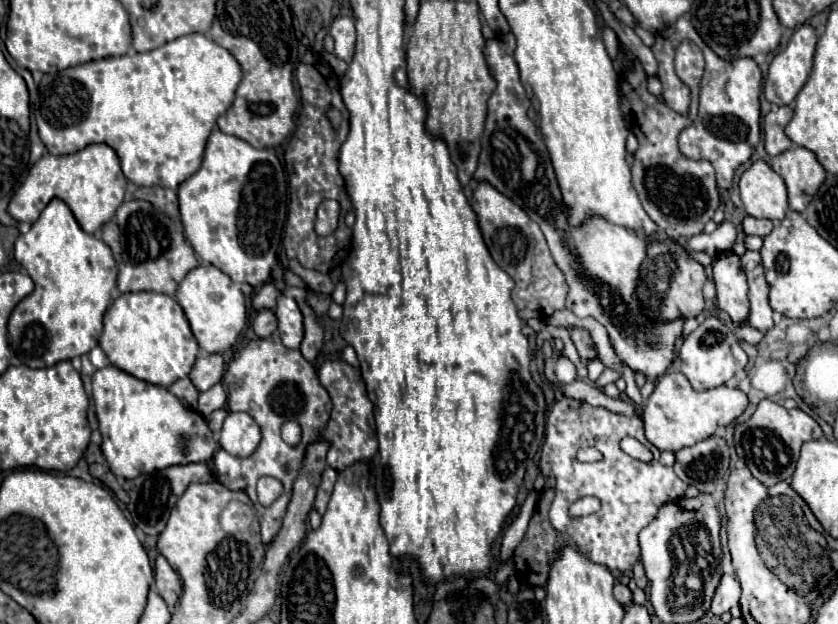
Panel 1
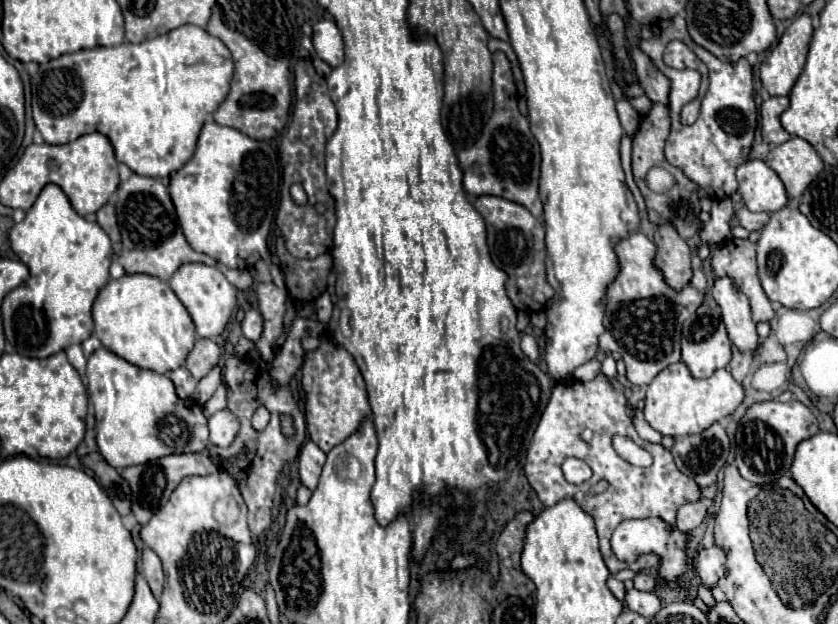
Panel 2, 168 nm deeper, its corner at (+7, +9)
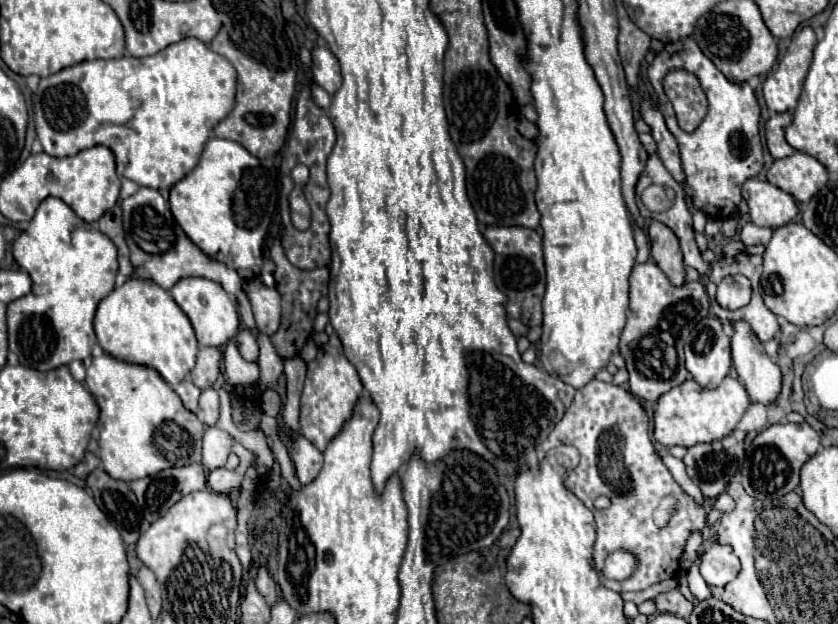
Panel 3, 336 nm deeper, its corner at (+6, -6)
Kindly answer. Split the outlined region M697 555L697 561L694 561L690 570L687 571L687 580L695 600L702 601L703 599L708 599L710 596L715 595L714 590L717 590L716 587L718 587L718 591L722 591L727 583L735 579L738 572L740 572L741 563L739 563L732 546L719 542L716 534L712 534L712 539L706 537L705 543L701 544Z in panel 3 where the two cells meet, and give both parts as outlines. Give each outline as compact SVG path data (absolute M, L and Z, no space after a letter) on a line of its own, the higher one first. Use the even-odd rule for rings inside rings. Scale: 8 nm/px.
M716 534L712 539L705 539L705 551L702 552L699 572L708 588L722 591L727 583L736 578L740 572L741 563L735 555L732 546L722 544Z
M706 543L701 544L701 547L698 550L697 561L694 561L690 570L687 571L688 576L688 585L692 595L694 595L696 601L702 601L703 599L708 599L710 596L715 595L714 589L708 588L706 582L702 575L699 572L699 564L702 552L705 551Z

